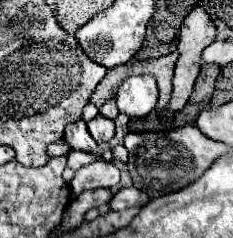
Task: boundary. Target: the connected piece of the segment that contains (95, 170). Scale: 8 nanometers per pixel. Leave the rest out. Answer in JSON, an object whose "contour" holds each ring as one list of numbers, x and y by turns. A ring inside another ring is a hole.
{"contour":[[97,160,75,172,75,178,71,180,71,192,73,196,79,196,83,190,113,188,117,182,119,182,119,168,111,162]]}

